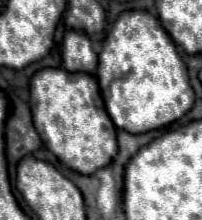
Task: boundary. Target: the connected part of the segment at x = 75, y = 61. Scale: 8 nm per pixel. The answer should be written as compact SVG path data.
M69 30L63 36L63 66L69 72L87 72L95 74L97 54L91 46L91 40L77 30Z

